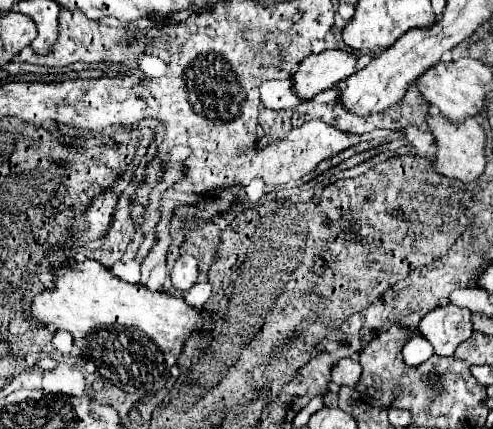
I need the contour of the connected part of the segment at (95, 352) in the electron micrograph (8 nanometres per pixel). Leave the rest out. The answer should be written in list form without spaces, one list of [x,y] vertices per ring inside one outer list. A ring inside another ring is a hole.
[[[65,259],[63,263],[55,263],[51,267],[51,273],[55,275],[55,285],[35,295],[31,303],[31,313],[35,321],[49,321],[39,323],[49,331],[69,331],[73,335],[73,343],[83,351],[83,357],[87,361],[93,361],[97,371],[125,393],[151,395],[161,389],[167,383],[169,369],[177,363],[183,343],[187,341],[191,331],[211,331],[211,321],[195,311],[191,305],[187,305],[181,295],[149,291],[143,285],[129,285],[97,261],[85,259],[83,263],[77,263],[73,259]]]

